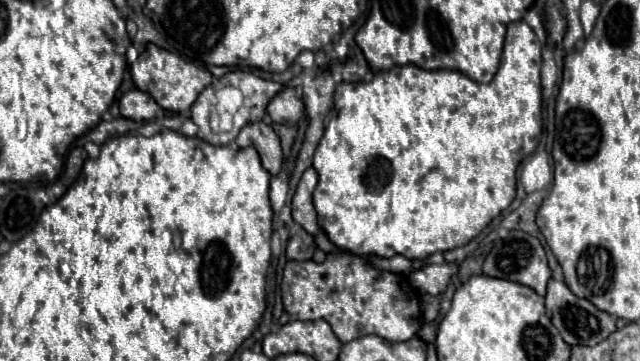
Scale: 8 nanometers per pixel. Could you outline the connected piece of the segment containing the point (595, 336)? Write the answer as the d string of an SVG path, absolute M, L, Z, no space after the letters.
M550 279L548 281L548 293L546 293L546 311L548 311L548 317L550 321L554 323L554 327L560 331L562 339L568 343L568 345L598 345L600 341L608 339L614 331L616 331L616 319L606 313L606 311L600 311L598 307L594 307L590 301L586 299L580 299L576 297L568 285L564 281L556 281L556 279Z

